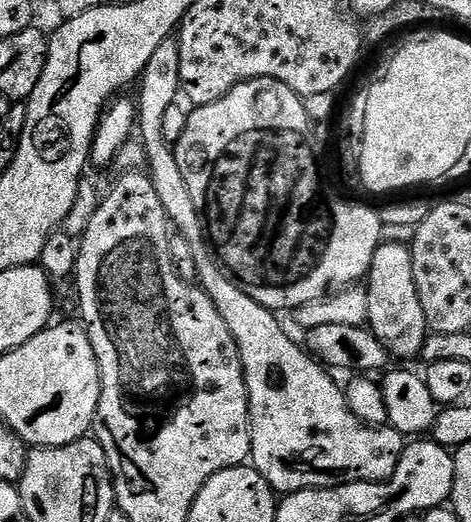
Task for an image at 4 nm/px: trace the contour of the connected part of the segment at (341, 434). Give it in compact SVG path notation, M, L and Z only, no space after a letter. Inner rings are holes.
M171 39L156 47L152 59L144 67L137 86L136 96L136 133L146 152L146 165L152 187L156 187L156 195L160 199L160 207L164 207L167 222L178 221L180 236L192 247L192 259L196 261L198 272L196 281L203 291L216 305L216 311L228 323L228 331L232 331L232 339L236 339L236 347L242 360L242 374L248 387L248 403L250 404L250 461L253 468L269 483L270 488L278 495L289 495L305 489L327 489L344 483L357 481L387 481L396 471L396 463L400 463L400 455L406 450L407 438L396 429L366 425L352 411L346 402L343 386L337 385L328 372L327 366L315 359L301 344L298 345L282 330L282 325L274 321L275 314L265 309L256 299L244 295L240 287L236 287L222 270L222 266L212 256L207 242L204 240L202 221L198 218L196 207L192 204L192 195L184 184L184 174L176 163L174 146L164 139L164 115L168 107L179 100L180 87L180 47L177 40Z

